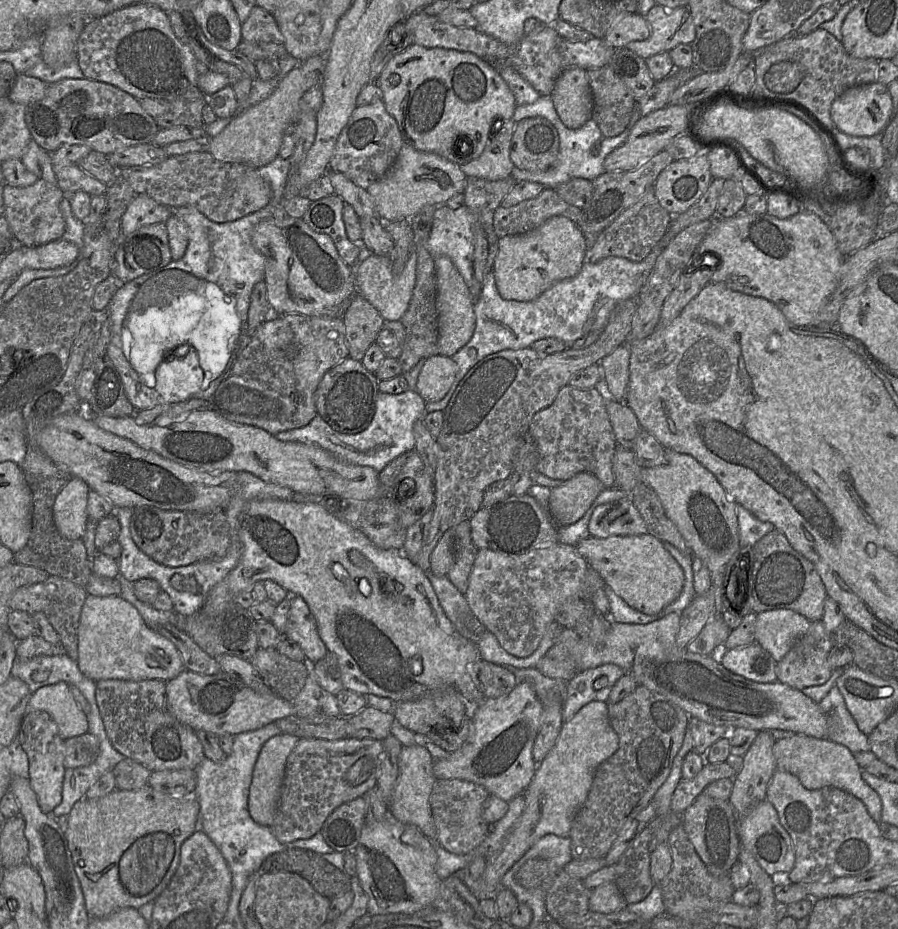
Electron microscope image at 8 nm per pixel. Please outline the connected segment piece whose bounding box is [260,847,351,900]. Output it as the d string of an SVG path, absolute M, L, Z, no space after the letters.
M288 847L268 856L260 873L285 871L300 875L321 895L333 899L351 890L350 876L311 850Z

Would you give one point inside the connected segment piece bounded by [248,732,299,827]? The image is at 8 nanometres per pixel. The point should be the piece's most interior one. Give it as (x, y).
(264, 793)

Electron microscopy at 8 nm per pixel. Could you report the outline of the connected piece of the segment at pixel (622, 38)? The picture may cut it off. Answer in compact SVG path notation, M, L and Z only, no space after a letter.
M633 13L620 17L609 29L604 41L614 49L621 49L630 42L646 40L650 35L651 28L645 17Z

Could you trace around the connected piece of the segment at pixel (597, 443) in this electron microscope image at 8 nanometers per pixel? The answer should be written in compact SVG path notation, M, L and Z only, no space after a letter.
M570 384L561 388L554 402L538 411L530 421L528 434L535 440L539 460L537 472L561 481L567 481L581 472L595 475L606 488L615 487L613 458L618 446L606 410L607 395L601 387L578 389Z

